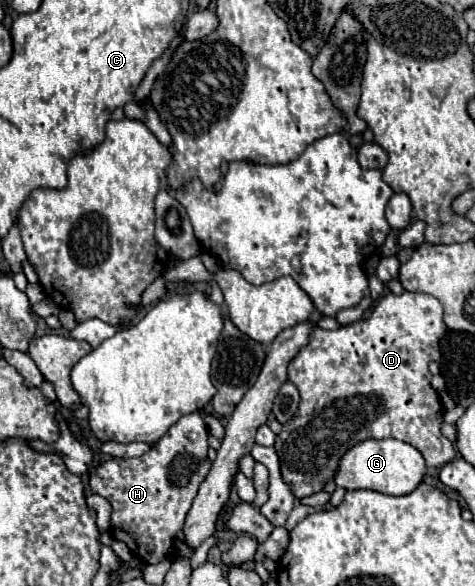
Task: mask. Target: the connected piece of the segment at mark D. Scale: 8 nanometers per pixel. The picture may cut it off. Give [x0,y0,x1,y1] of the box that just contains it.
[275,293,455,501]

